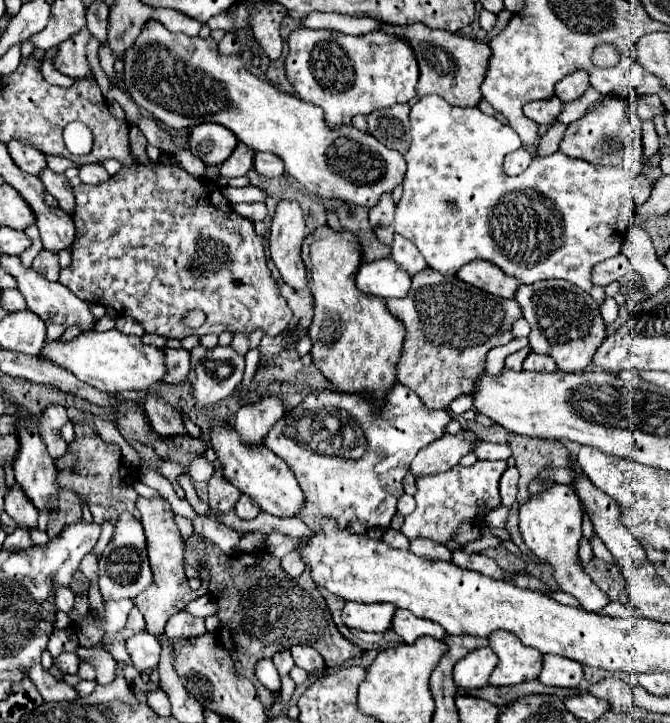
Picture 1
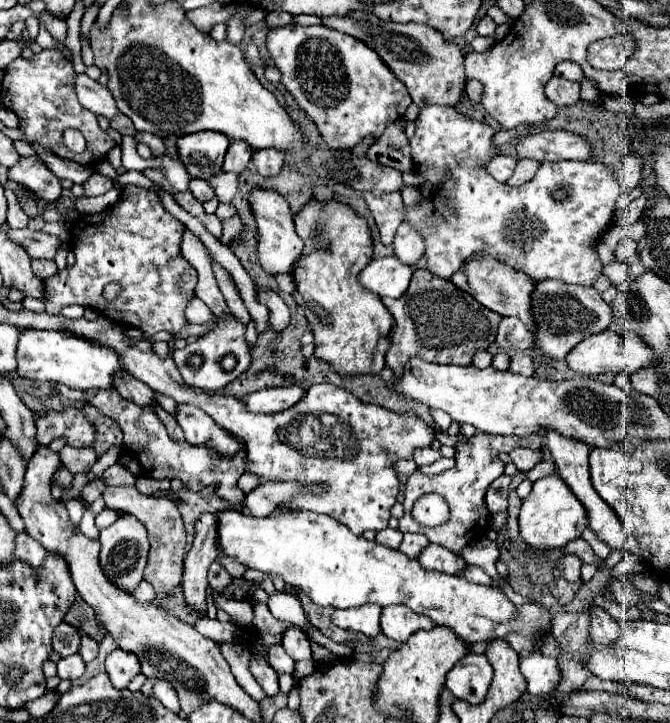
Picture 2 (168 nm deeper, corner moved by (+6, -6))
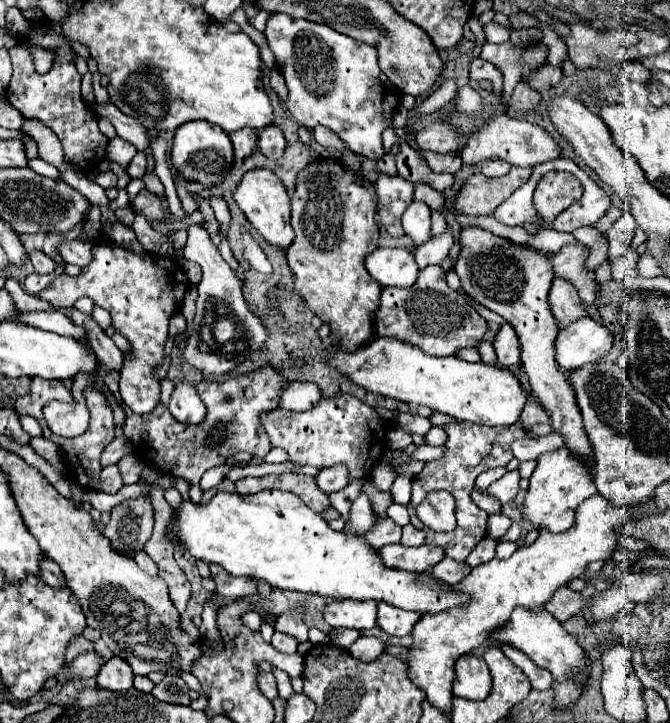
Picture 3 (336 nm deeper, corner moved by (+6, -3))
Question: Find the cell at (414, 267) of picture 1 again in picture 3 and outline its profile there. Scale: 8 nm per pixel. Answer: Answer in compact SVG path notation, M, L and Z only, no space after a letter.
M414 201L402 215L404 233L412 239L412 245L424 245L430 235L430 207L426 203Z

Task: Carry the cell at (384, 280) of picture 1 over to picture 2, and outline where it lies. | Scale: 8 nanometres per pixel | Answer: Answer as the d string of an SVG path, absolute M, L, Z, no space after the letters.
M394 256L370 260L370 264L358 276L364 288L388 298L400 298L406 292L410 278L412 268Z

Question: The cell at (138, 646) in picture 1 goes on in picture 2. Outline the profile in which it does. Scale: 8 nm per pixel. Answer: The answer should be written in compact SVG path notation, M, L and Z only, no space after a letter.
M116 648L106 658L106 672L108 672L112 684L118 690L124 690L124 688L128 688L130 680L136 674L140 674L140 660L134 654L128 654L128 652Z

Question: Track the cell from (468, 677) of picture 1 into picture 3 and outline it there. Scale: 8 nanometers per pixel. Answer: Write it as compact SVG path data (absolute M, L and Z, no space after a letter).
M472 653L462 655L456 661L454 671L456 671L456 679L452 683L452 693L456 697L464 697L472 701L482 701L488 697L492 687L492 675L482 657L476 657Z

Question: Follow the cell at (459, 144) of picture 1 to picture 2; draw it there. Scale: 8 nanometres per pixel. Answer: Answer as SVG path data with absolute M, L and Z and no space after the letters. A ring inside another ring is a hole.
M426 106L420 110L416 120L416 134L410 142L414 168L424 174L426 184L420 186L424 204L420 208L406 208L406 218L412 222L426 238L428 270L440 278L450 278L460 264L466 262L474 252L482 250L500 262L526 272L536 282L558 278L570 284L592 286L596 276L602 272L598 254L594 252L596 240L612 224L616 202L620 198L620 186L610 168L600 162L544 162L538 174L520 188L510 188L496 182L488 172L486 164L498 149L493 144L494 130L478 120L458 114L450 106ZM560 186L570 188L570 198L564 202L552 200L552 190Z

